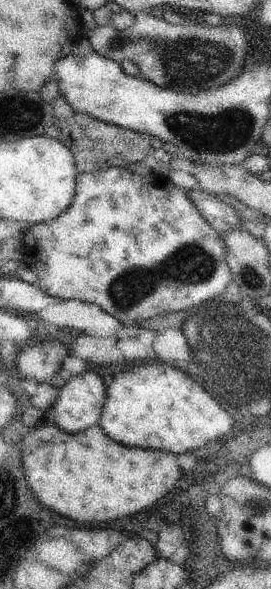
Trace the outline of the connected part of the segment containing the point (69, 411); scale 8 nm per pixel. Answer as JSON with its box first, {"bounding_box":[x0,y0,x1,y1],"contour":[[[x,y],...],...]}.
{"bounding_box":[51,371,106,434],"contour":[[[94,371],[83,372],[67,381],[51,406],[51,419],[69,434],[97,424],[106,399],[103,376]]]}

